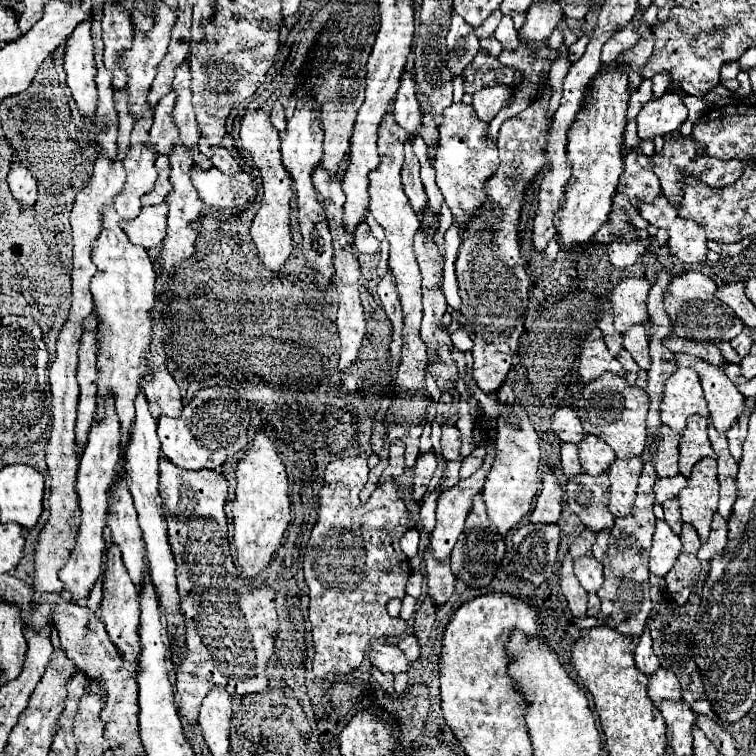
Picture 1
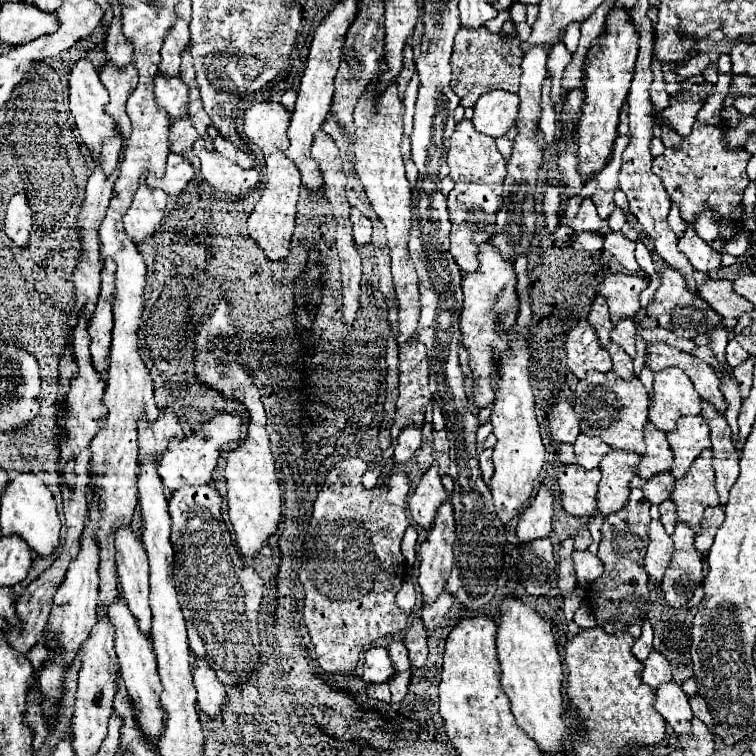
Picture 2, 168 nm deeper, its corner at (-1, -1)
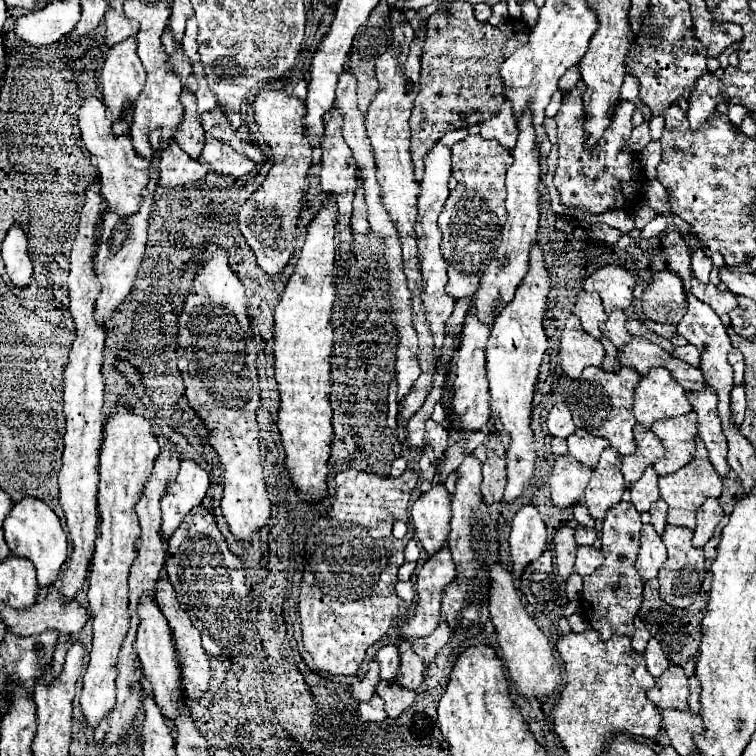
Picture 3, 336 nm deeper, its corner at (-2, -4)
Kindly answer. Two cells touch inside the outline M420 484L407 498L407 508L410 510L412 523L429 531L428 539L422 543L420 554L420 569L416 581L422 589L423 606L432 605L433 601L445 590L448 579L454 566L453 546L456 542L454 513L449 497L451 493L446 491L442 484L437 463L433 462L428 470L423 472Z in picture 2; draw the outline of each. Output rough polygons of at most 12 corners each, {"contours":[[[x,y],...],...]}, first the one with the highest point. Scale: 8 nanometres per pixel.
{"contours":[[[437,463],[407,498],[412,523],[429,531],[451,493]],[[449,500],[419,550],[416,578],[432,605],[454,566],[456,533]]]}

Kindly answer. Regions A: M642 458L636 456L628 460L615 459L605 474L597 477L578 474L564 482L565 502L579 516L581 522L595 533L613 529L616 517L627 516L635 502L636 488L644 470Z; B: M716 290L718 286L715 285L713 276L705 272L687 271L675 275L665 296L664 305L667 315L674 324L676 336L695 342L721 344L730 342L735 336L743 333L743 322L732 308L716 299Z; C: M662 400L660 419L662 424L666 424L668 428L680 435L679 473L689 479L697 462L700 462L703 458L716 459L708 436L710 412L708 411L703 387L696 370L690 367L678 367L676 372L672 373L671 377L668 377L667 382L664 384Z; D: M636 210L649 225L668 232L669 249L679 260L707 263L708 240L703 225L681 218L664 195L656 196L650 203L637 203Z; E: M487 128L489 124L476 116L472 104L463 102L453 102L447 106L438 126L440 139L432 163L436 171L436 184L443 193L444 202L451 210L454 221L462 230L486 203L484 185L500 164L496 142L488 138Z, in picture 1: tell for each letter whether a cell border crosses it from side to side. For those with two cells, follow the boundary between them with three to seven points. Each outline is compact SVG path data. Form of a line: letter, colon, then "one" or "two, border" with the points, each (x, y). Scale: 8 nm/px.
A: two, border (607, 473), (610, 485), (606, 506), (616, 516)
B: one
C: two, border (708, 420), (697, 414), (691, 415), (686, 420), (686, 425), (680, 435)
D: one
E: one

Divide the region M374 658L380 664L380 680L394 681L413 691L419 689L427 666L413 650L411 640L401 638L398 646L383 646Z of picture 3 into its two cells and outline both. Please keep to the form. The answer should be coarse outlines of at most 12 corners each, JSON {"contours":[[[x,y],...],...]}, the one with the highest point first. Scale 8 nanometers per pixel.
{"contours":[[[401,638],[401,663],[394,682],[417,691],[427,666]],[[383,646],[374,658],[380,680],[395,681],[401,663],[398,646]]]}

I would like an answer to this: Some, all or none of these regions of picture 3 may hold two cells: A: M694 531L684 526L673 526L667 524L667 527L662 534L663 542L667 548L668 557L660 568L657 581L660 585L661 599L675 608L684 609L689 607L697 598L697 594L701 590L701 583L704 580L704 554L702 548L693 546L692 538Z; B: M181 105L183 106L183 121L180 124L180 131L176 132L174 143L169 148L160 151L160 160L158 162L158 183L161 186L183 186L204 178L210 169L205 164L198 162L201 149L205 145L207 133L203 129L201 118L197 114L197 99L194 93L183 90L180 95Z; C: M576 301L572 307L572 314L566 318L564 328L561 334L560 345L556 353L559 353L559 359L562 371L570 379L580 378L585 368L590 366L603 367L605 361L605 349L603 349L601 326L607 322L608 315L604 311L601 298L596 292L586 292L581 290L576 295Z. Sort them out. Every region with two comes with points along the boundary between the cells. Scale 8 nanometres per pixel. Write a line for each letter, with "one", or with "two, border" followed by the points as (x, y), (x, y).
A: one
B: two, border (173, 143), (176, 143), (193, 160), (197, 160)
C: two, border (574, 312), (582, 327), (599, 340)

